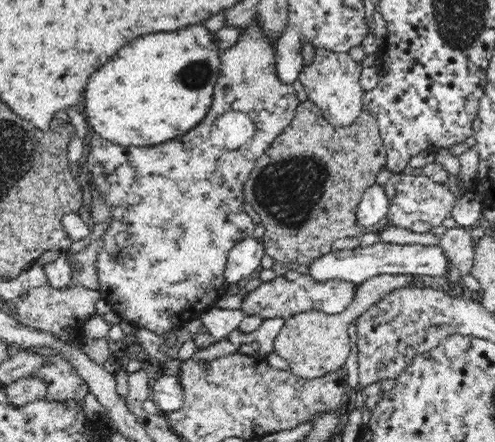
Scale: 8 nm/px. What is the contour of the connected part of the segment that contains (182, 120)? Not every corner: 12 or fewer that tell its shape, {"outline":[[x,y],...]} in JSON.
{"outline":[[204,26],[140,36],[80,104],[122,147],[208,114],[222,50]]}

